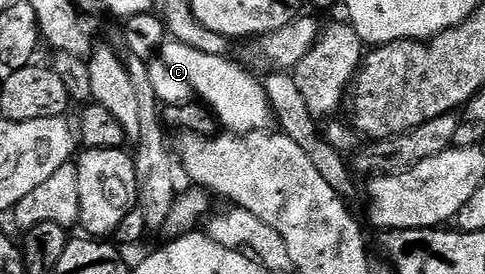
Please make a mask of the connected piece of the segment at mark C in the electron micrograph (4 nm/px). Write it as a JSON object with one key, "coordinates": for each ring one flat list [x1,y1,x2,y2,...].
{"coordinates":[[168,40,163,43,159,53,150,59,149,80,153,82,153,89,159,97,160,103,171,106,179,103,190,103,192,99,198,100,215,118,216,116,219,117,219,122,223,125,222,129,226,133,242,136,266,131,270,127,267,125,272,125,273,115,270,101,264,90,264,83,231,61,230,57,211,56,208,53,197,51,196,48,191,48,187,44]]}

